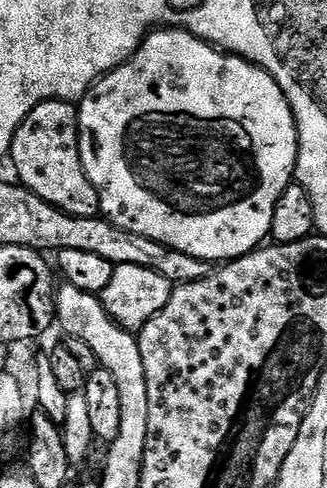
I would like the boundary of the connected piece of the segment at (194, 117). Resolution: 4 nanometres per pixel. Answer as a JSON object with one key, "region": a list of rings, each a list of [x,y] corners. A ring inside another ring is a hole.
{"region":[[[164,26],[152,31],[142,46],[136,50],[134,56],[125,61],[120,68],[115,68],[102,76],[100,80],[96,80],[87,91],[87,95],[78,101],[77,107],[79,110],[79,149],[83,169],[99,195],[100,213],[121,230],[129,230],[133,234],[153,238],[173,250],[193,254],[193,258],[201,258],[208,262],[238,260],[240,256],[254,252],[270,237],[277,198],[281,198],[281,194],[285,194],[287,187],[295,180],[299,135],[295,125],[295,115],[281,86],[277,86],[275,79],[265,69],[258,68],[256,64],[242,60],[239,56],[221,52],[181,28]]]}

